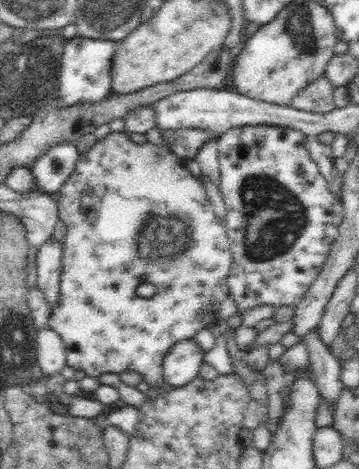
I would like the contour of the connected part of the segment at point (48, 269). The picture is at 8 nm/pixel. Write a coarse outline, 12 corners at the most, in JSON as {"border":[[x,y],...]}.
{"border":[[49,238],[36,256],[37,288],[52,311],[59,301],[63,240]]}

